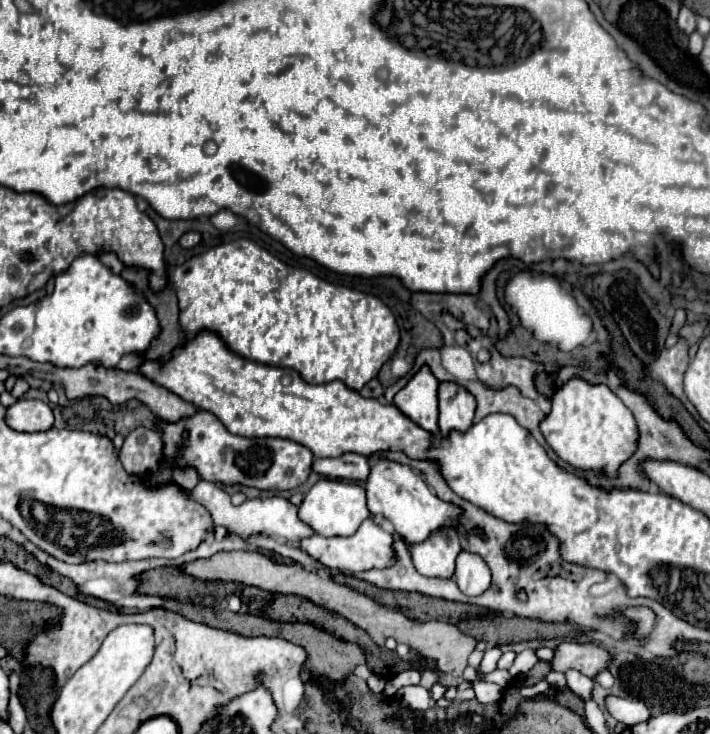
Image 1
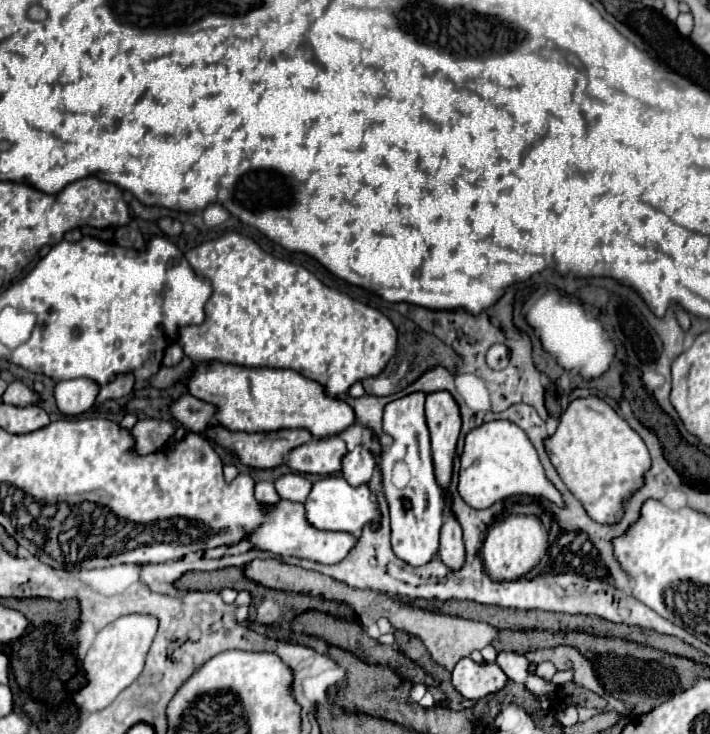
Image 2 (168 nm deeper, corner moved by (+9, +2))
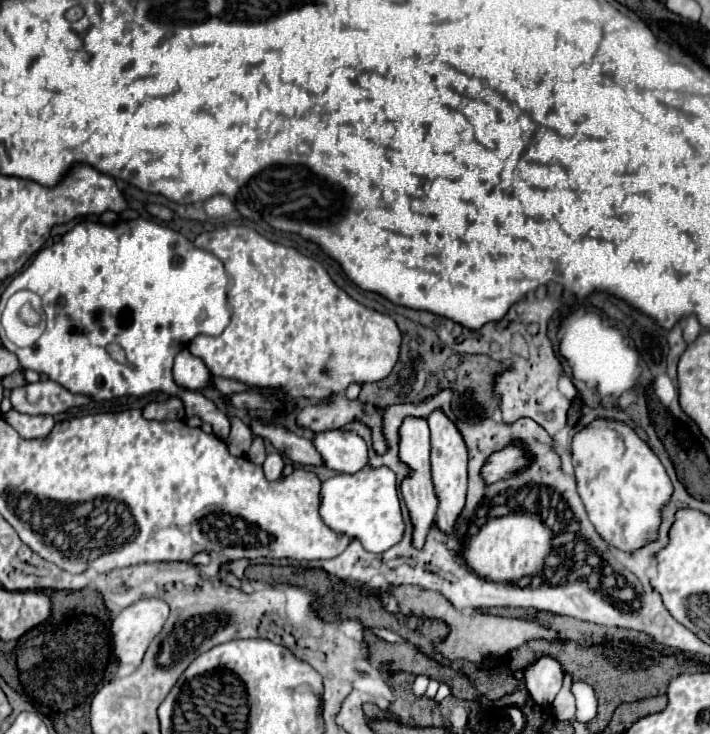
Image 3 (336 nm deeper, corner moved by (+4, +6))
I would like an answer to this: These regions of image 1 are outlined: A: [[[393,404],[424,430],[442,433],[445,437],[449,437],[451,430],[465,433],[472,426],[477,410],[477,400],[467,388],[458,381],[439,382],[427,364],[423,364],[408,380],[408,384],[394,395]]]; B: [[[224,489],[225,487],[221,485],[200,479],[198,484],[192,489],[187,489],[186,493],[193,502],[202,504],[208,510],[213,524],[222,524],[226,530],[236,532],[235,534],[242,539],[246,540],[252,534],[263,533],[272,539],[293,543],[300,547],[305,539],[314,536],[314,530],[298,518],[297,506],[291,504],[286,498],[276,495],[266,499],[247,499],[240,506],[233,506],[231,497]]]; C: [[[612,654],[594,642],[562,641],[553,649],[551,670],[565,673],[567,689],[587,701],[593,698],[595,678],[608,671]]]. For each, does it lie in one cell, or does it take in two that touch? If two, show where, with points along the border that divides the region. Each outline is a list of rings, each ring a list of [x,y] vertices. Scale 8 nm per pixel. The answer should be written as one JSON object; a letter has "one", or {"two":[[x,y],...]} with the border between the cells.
{"A":{"two":[[439,382],[437,386],[437,422],[439,432]]},"B":"one","C":{"two":[[565,673],[569,669],[575,669],[594,681]]}}

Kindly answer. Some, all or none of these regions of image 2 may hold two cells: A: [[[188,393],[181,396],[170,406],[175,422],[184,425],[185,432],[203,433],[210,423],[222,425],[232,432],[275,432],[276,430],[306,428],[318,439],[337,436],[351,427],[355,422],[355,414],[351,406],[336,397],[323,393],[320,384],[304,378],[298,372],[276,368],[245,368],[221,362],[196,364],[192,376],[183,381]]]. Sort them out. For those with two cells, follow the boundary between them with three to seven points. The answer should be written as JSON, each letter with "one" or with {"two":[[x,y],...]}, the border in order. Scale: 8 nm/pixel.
{"A":{"two":[[188,393],[208,401],[217,409],[214,413],[215,421]]}}

